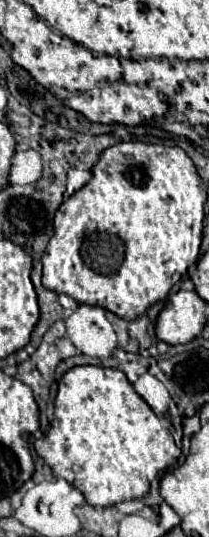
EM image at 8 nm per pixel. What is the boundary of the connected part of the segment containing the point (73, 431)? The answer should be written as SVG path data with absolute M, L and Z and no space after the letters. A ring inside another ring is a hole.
M79 365L63 375L55 397L55 419L51 431L43 441L35 441L35 451L45 459L55 477L75 485L93 507L109 507L119 501L145 497L151 481L161 471L173 467L181 455L181 449L175 445L171 434L169 420L151 411L151 407L133 389L125 373L95 365Z

